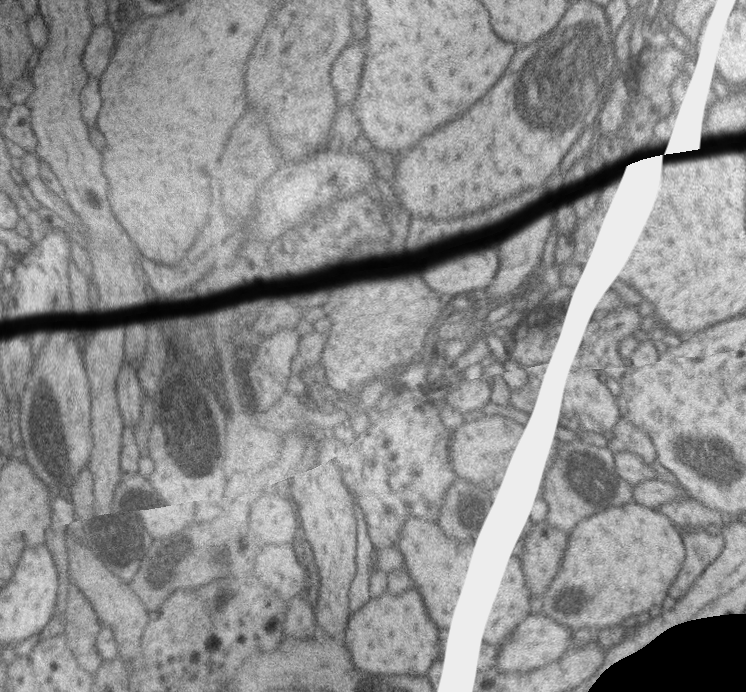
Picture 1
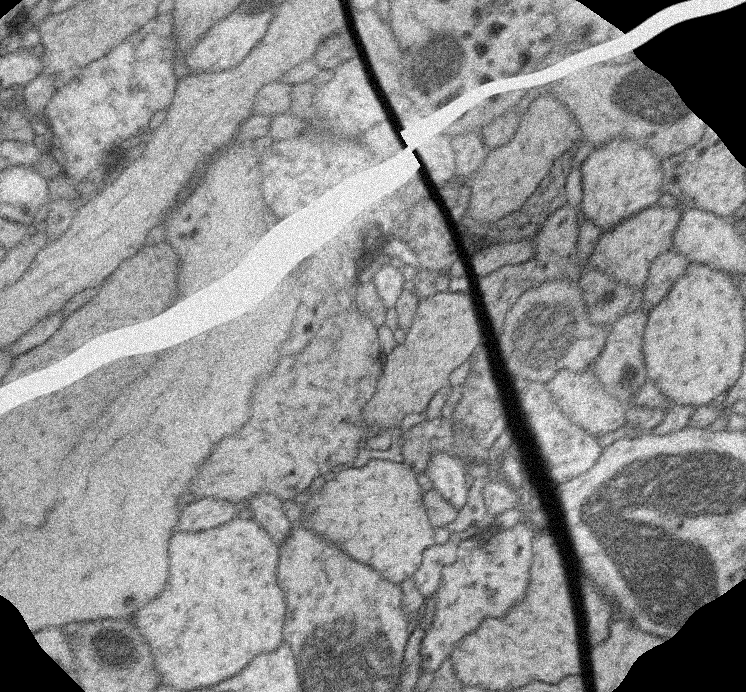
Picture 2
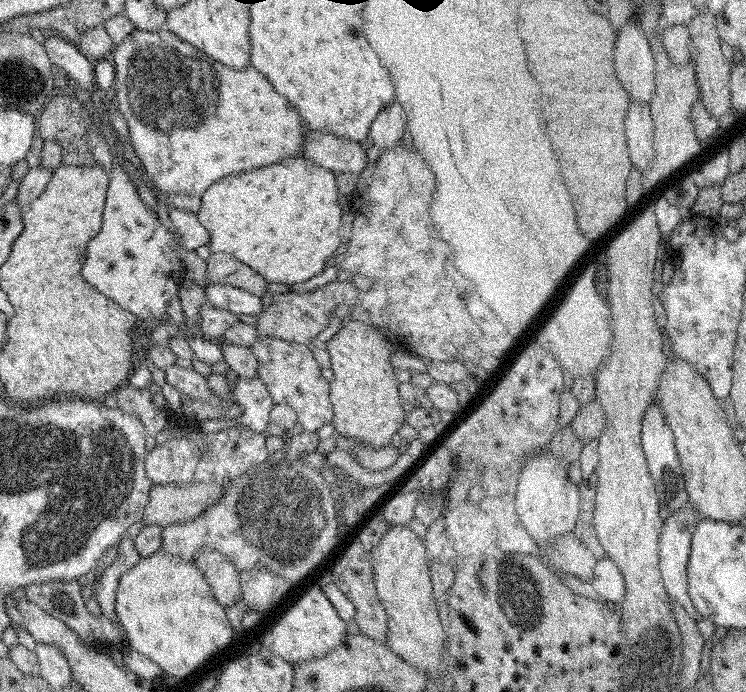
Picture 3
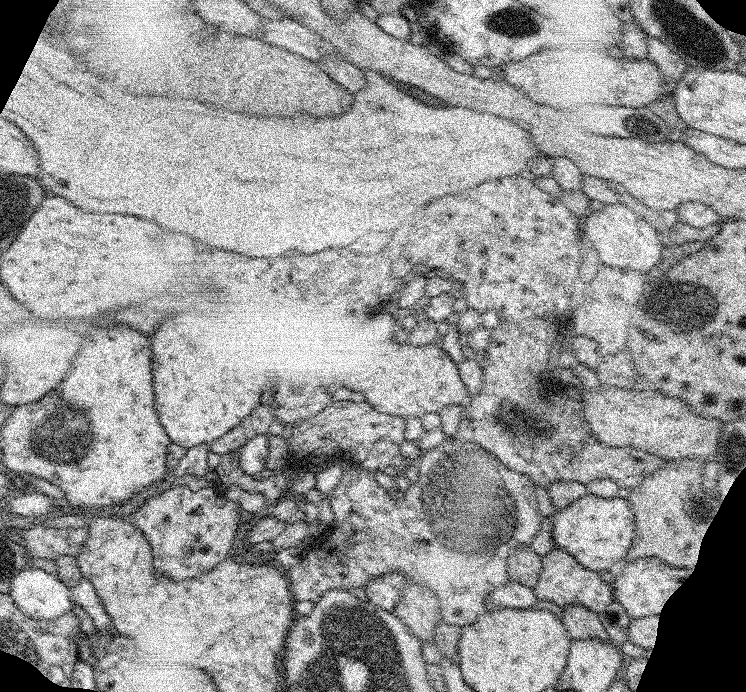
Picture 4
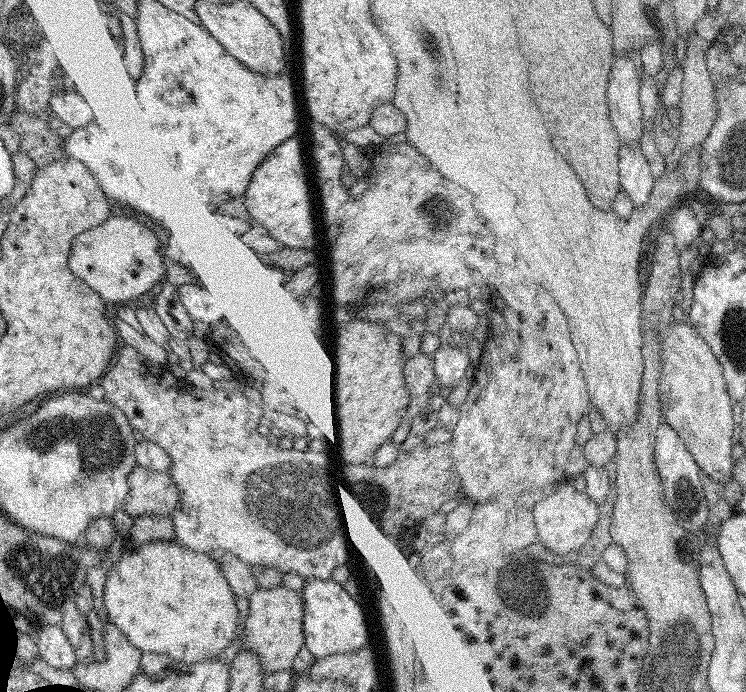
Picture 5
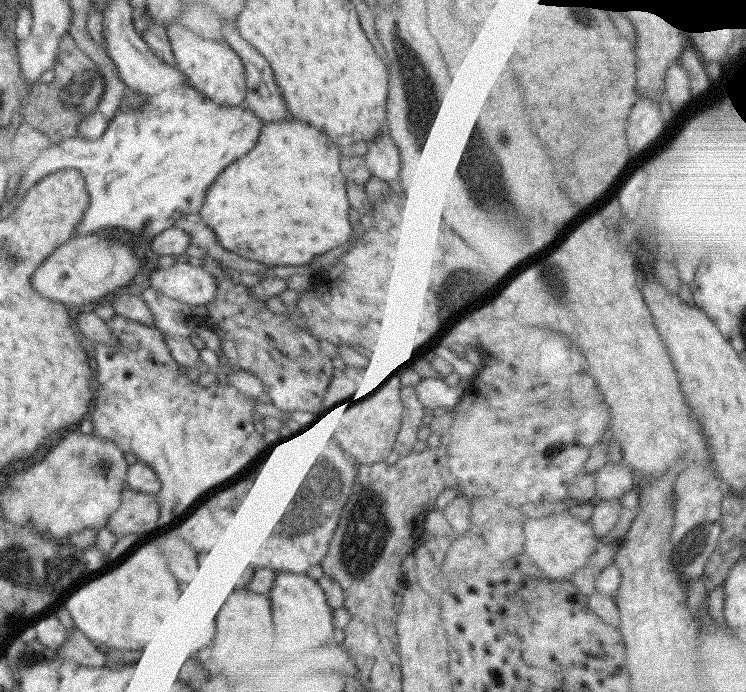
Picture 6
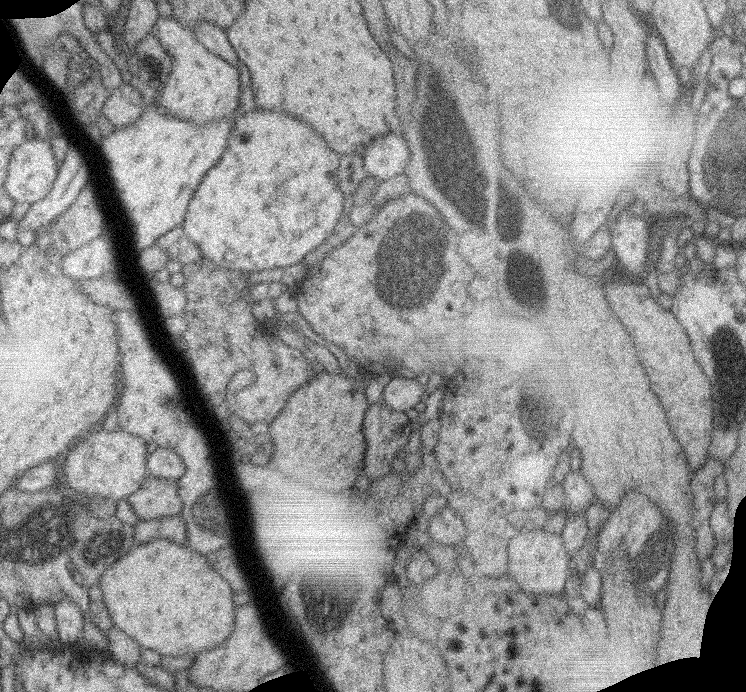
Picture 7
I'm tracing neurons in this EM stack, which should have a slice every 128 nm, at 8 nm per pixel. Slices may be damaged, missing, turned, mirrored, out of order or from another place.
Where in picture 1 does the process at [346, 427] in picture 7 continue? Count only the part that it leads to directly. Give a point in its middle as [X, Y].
[382, 311]

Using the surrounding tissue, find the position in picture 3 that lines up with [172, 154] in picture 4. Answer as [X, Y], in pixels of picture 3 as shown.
[474, 91]

